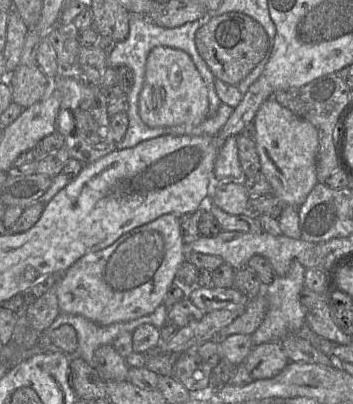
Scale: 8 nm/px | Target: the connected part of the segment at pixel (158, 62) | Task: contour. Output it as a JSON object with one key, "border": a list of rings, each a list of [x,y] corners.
{"border":[[[170,47],[153,48],[147,57],[139,95],[141,120],[149,127],[198,125],[208,117],[208,112],[208,89],[190,55]]]}

